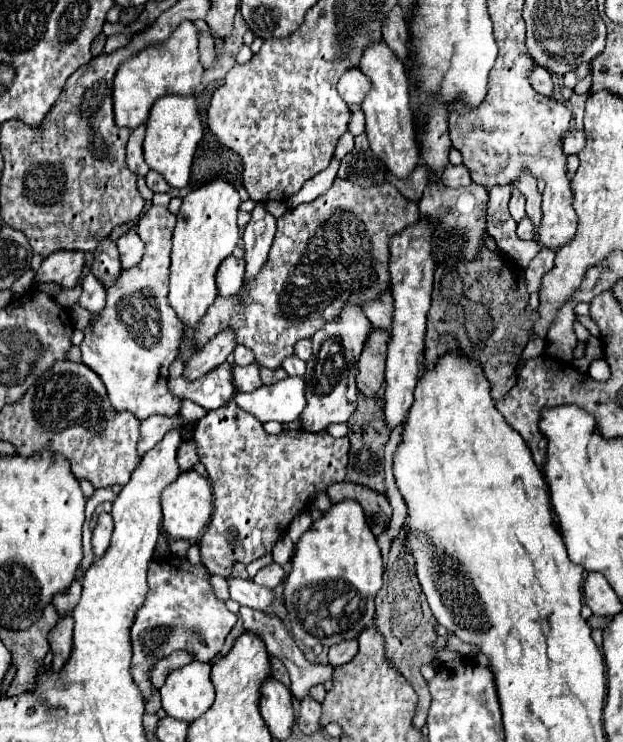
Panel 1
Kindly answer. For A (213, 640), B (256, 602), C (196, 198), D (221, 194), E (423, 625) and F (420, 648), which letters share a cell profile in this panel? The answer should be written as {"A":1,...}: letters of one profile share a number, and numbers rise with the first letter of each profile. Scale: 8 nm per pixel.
{"A":1,"B":2,"C":3,"D":3,"E":4,"F":4}

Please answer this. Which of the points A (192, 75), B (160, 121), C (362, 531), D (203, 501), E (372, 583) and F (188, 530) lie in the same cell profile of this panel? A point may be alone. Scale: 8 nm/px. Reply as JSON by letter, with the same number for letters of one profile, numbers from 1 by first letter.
{"A":1,"B":2,"C":3,"D":4,"E":3,"F":4}

